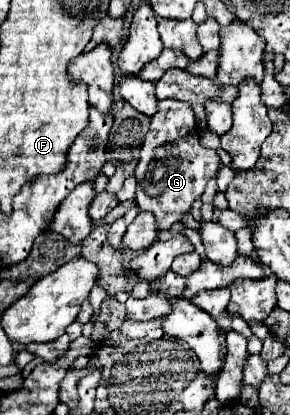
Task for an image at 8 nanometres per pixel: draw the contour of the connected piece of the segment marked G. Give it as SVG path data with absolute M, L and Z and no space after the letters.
M160 100L158 106L160 108L152 116L150 130L140 148L140 160L136 166L136 204L140 210L148 210L156 216L158 230L162 232L190 212L192 204L202 196L206 182L216 176L220 158L200 142L198 130L176 130L176 110L192 110L188 102Z

